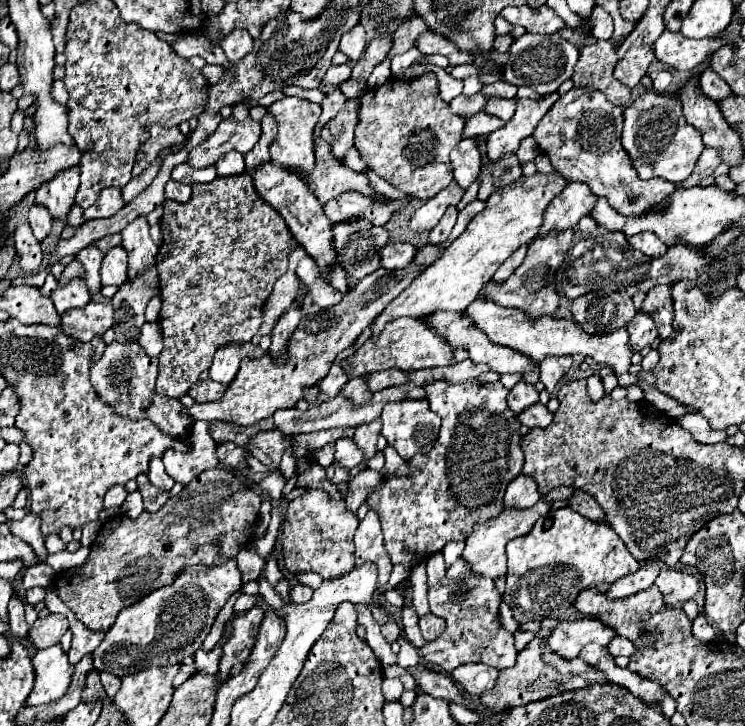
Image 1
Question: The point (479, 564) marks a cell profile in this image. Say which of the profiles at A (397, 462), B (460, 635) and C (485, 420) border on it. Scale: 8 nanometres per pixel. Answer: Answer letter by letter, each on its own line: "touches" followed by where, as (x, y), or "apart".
A: apart
B: touches (475, 571)
C: touches (483, 521)

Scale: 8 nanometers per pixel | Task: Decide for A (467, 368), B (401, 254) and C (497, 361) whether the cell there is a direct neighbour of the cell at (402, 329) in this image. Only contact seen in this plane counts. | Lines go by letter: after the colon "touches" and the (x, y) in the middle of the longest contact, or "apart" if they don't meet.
A: touches (439, 366)
B: apart
C: touches (444, 339)

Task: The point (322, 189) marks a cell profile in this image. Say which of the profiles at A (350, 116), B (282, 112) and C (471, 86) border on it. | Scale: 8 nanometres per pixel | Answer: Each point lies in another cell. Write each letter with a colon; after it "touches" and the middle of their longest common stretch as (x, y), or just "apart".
A: touches (330, 145)
B: touches (314, 157)
C: apart

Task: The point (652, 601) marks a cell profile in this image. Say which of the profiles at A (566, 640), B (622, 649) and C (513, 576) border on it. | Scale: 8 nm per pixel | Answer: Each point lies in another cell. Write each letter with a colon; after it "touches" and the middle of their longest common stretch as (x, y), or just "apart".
A: touches (600, 621)
B: touches (629, 639)
C: touches (584, 590)

